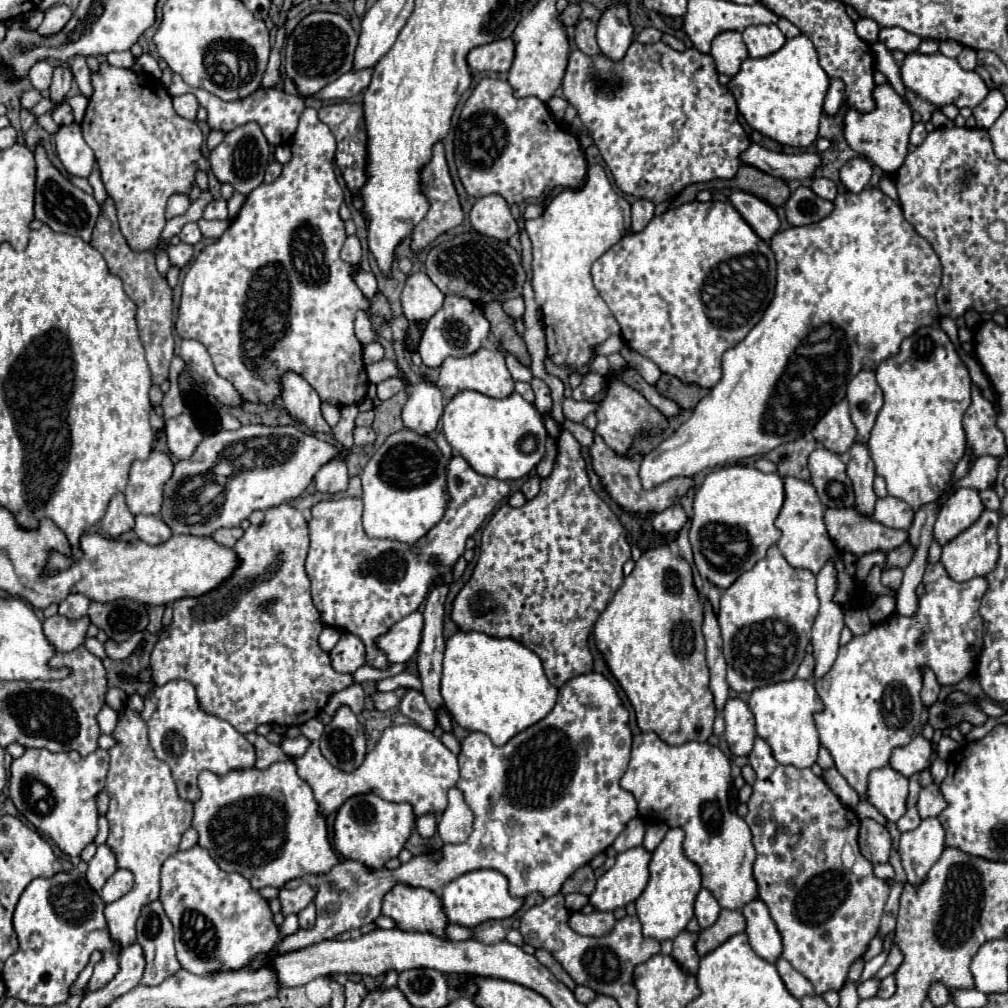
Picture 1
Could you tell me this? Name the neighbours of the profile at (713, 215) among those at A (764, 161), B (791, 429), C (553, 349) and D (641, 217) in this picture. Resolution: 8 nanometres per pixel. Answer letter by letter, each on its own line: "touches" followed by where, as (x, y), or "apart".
A: apart
B: touches (757, 321)
C: touches (592, 280)
D: touches (645, 227)

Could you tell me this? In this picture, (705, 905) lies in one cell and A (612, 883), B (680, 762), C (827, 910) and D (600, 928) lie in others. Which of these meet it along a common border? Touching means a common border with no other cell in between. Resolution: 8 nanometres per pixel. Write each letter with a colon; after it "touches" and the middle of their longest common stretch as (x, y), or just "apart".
A: apart
B: touches (712, 895)
C: apart
D: apart

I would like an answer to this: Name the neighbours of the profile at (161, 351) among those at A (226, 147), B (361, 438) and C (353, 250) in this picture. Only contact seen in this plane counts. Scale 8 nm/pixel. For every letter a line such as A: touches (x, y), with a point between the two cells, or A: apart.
A: apart
B: apart
C: apart

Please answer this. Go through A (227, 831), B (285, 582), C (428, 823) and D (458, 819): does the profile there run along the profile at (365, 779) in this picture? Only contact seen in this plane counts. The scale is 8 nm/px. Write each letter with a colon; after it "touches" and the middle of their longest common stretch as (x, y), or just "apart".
A: touches (309, 786)
B: touches (309, 720)
C: touches (428, 812)
D: touches (446, 800)

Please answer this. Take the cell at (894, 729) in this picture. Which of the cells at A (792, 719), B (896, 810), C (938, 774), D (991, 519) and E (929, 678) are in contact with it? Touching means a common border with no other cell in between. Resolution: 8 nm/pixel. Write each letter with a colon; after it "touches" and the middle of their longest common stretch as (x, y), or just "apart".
A: touches (818, 712)
B: touches (868, 778)
C: apart
D: touches (958, 580)
E: touches (922, 680)

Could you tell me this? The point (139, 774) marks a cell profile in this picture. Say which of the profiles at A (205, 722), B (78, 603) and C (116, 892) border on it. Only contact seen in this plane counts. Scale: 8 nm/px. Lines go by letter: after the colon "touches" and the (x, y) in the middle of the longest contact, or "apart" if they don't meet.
A: touches (164, 761)
B: apart
C: touches (128, 890)

